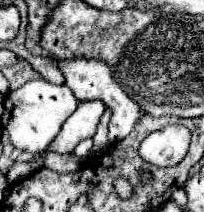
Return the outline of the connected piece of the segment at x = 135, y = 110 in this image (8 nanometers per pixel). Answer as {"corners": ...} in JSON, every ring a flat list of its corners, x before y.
{"corners":[[97,58,57,60,57,68,61,70,65,84,71,88,75,98,79,98,79,100,101,100,103,104,107,104,107,108,111,110,111,122,109,122,111,144,123,140,133,130,133,124,145,114,145,110,121,90,121,86,115,82,115,78,111,78,111,70,109,70,105,60,97,60]]}

